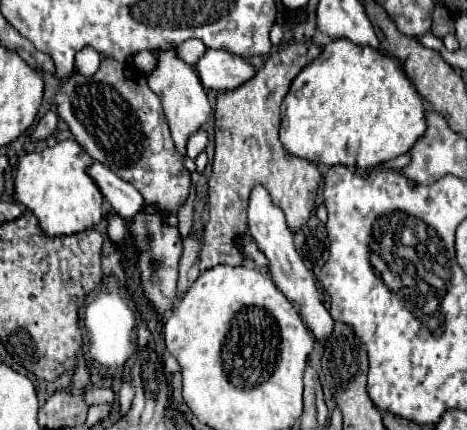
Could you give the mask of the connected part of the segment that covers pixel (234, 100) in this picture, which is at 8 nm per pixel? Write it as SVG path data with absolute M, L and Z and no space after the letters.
M289 42L277 54L273 54L249 82L219 94L215 108L213 176L209 178L209 222L205 224L199 250L201 272L217 264L245 264L237 238L247 234L249 194L257 184L265 186L273 204L285 212L291 232L299 232L309 220L321 182L321 172L313 162L289 154L279 142L279 108L293 78L311 60L315 60L319 52L321 46L313 42Z

